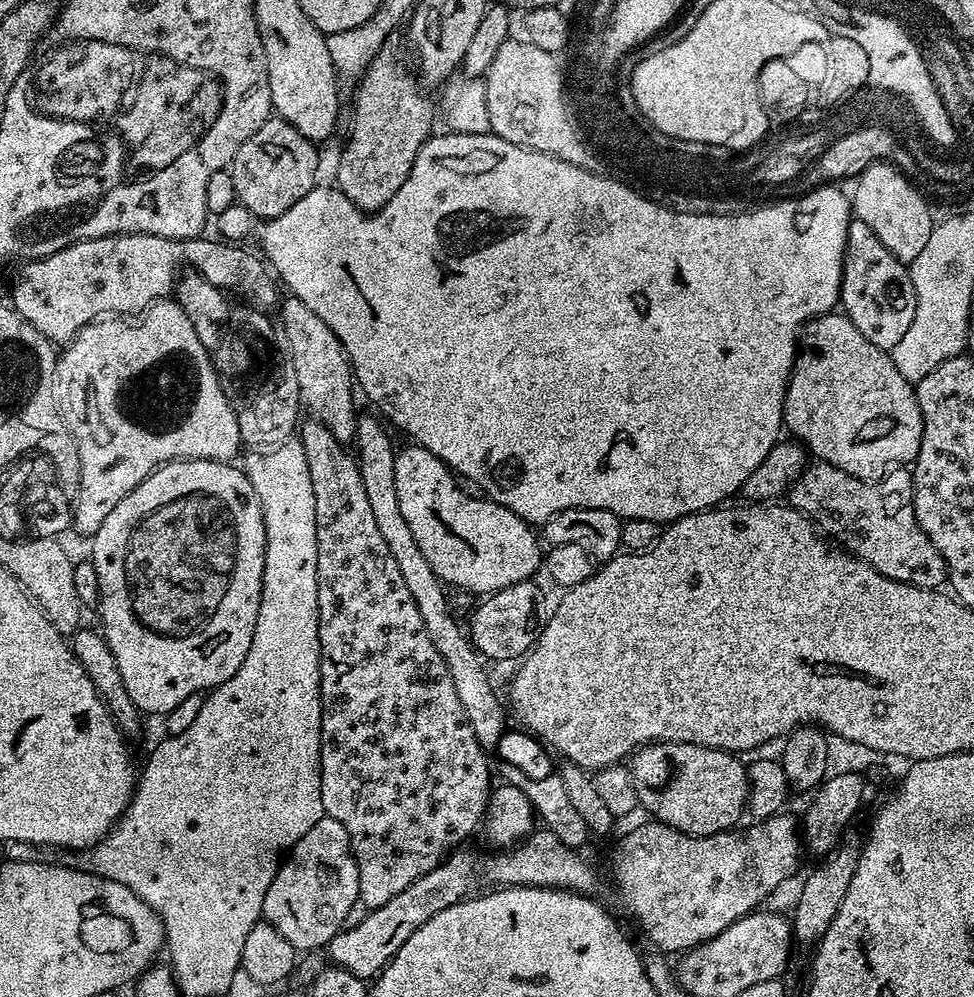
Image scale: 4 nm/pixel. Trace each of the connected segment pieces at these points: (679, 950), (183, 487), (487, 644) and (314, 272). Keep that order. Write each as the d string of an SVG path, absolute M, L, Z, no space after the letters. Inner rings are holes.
M777 814L749 823L749 828L709 836L691 836L659 822L630 829L612 852L612 876L625 910L636 919L641 934L652 943L649 945L665 954L683 954L705 940L714 939L734 921L757 911L763 905L760 903L783 880L790 879L800 864L802 840L798 835L798 820L788 815Z
M169 460L167 464L162 464L154 469L137 488L130 490L130 494L126 494L126 498L122 498L122 502L118 502L118 506L114 506L114 510L110 510L110 514L106 514L106 522L102 522L102 526L98 526L96 535L91 537L92 553L90 553L90 559L94 566L94 574L98 576L98 586L100 587L98 609L100 608L101 625L99 624L99 627L102 629L104 641L107 642L114 654L114 662L118 664L118 670L122 674L122 682L126 686L126 694L130 694L132 705L140 709L141 713L160 712L159 714L167 714L170 710L174 710L174 706L178 706L178 702L190 698L190 694L195 692L204 694L213 688L217 688L222 682L226 682L236 673L238 666L242 666L242 662L246 658L246 650L250 650L250 642L254 638L254 626L258 622L258 606L262 598L262 580L264 578L264 559L268 547L266 546L264 511L258 502L258 494L254 494L254 486L248 475L244 473L243 467L236 465L235 468L234 465L235 463L223 460Z
M524 581L504 587L502 591L487 595L475 610L468 633L472 644L485 659L518 660L535 647L540 629L540 617L536 612L540 592L535 584L533 581Z
M448 132L443 135L429 136L422 150L418 150L418 158L414 158L414 166L406 182L402 182L398 194L394 194L394 198L390 198L390 202L386 202L386 206L376 212L364 212L358 206L354 206L354 202L350 202L350 198L346 198L346 194L342 194L335 186L329 188L317 186L310 190L310 194L306 194L306 198L294 202L294 206L290 206L286 214L277 216L274 220L257 223L256 236L264 247L263 255L267 263L274 269L283 287L285 289L288 287L287 291L291 295L302 298L302 302L306 302L306 306L314 310L314 314L318 314L318 318L322 318L322 322L326 322L330 330L334 330L334 334L342 342L344 353L348 355L348 362L352 366L352 374L358 383L359 391L361 388L380 407L379 415L389 425L397 424L409 436L407 438L409 441L430 450L442 463L454 466L457 477L465 476L466 479L473 480L484 491L481 493L487 499L494 501L495 504L506 506L506 510L514 510L518 518L533 526L543 525L544 521L549 520L554 514L571 508L601 508L610 510L620 517L621 521L650 518L650 522L667 526L673 520L681 520L684 516L695 512L704 512L707 508L723 505L727 501L724 499L728 496L728 488L732 492L739 493L743 489L746 478L754 474L762 458L766 458L766 454L770 454L770 450L781 439L784 428L784 391L788 389L788 375L792 373L792 364L796 361L798 333L802 325L813 316L822 316L825 312L833 311L840 304L840 283L850 219L849 197L845 193L843 196L836 189L839 187L821 186L815 188L813 192L805 192L802 196L780 198L777 204L768 204L765 208L752 206L747 210L731 212L728 215L680 213L666 207L659 207L655 201L647 198L645 193L629 186L620 178L613 178L611 175L599 176L599 171L570 166L570 162L562 162L550 154L514 146L514 142L506 142L491 134ZM352 284L356 287L357 294L364 300L352 300Z

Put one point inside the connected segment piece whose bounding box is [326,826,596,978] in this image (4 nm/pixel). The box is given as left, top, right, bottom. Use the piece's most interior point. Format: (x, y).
(541, 860)

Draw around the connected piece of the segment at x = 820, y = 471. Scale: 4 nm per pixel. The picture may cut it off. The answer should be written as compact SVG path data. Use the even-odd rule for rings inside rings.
M812 462L788 489L786 500L815 522L821 533L829 532L841 540L851 555L886 578L935 589L948 579L942 554L918 526L912 501L912 473L907 467L897 466L879 480L859 480L829 464Z

